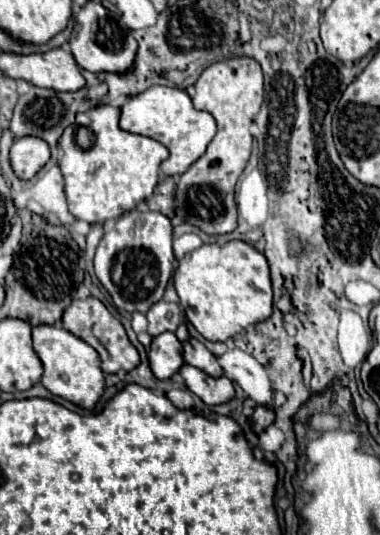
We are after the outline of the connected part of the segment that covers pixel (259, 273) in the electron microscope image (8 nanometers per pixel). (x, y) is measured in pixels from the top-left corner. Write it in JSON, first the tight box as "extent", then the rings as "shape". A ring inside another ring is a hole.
{"extent":[174,240,272,342],"shape":[[[242,240],[202,244],[186,254],[174,272],[174,286],[184,308],[194,310],[194,328],[210,342],[226,342],[250,324],[272,316],[270,266],[262,252]]]}

